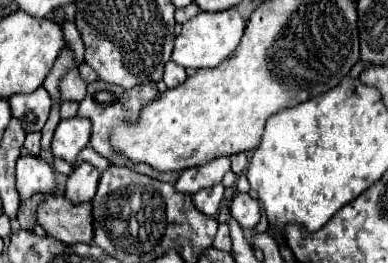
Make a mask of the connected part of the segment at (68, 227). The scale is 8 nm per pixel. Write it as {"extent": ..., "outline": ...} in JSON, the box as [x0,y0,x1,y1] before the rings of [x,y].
{"extent":[37,196,93,244],"outline":[[[47,196],[37,206],[37,222],[47,236],[63,244],[93,240],[91,202],[75,206],[65,196]]]}

